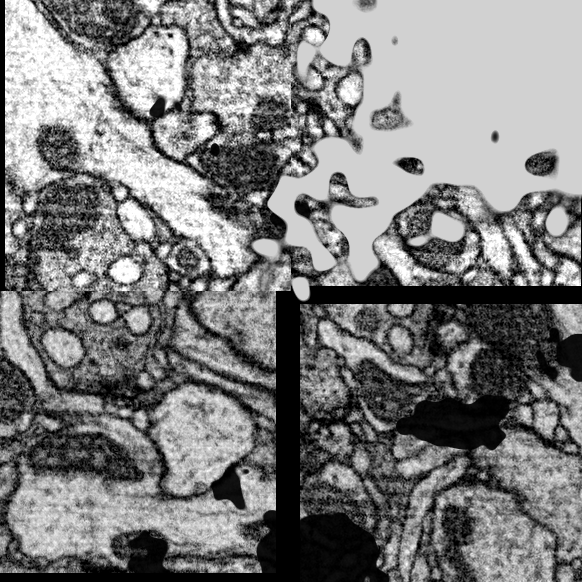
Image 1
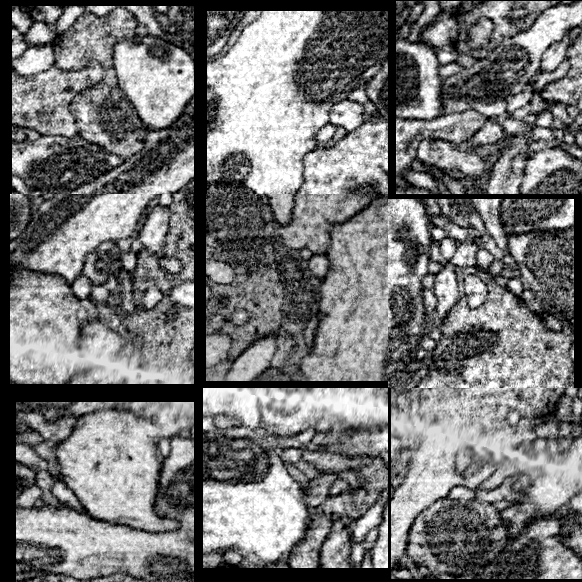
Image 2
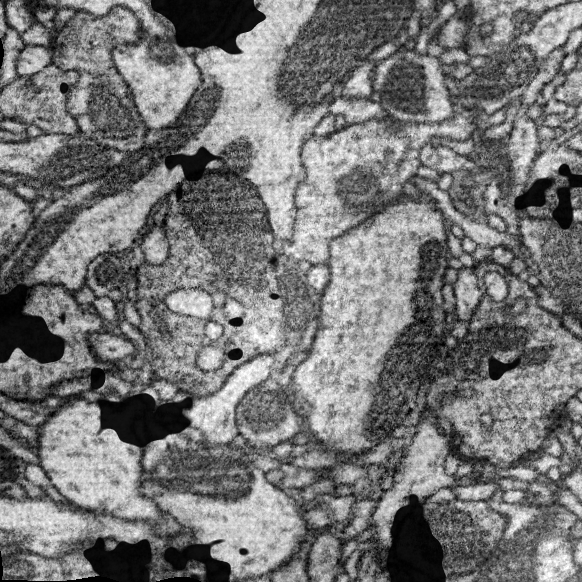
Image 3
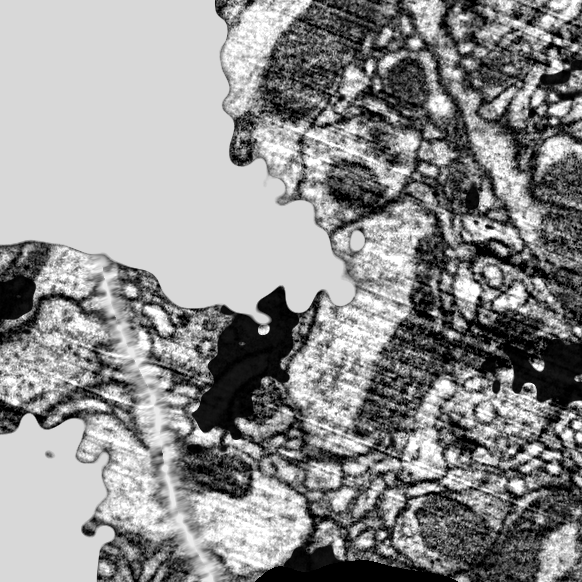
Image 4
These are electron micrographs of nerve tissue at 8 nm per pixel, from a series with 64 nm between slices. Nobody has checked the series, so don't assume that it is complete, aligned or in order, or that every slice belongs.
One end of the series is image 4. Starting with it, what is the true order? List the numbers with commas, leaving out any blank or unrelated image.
4, 3, 2, 1

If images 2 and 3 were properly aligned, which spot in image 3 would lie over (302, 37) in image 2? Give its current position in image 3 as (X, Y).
(299, 29)

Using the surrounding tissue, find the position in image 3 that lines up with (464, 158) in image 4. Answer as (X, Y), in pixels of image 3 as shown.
(467, 166)

